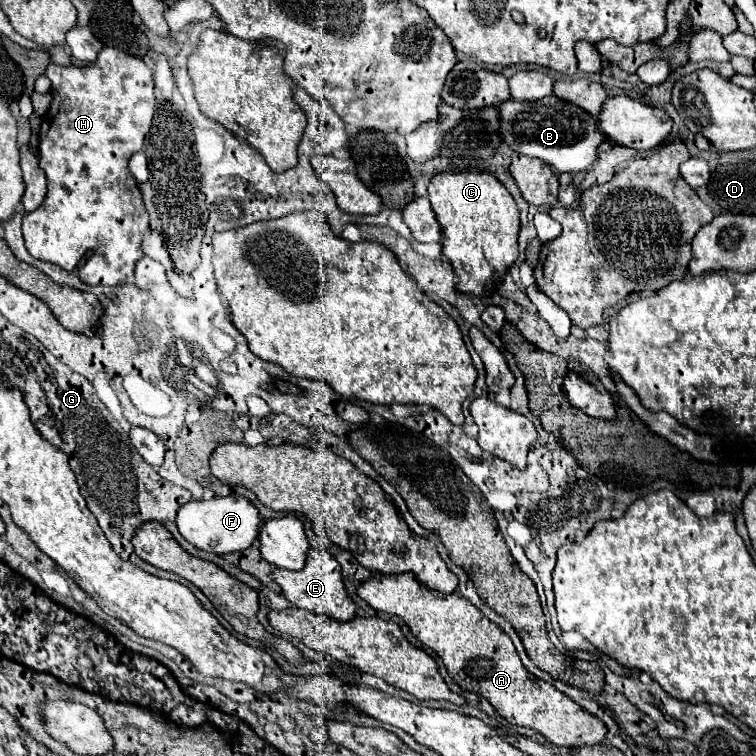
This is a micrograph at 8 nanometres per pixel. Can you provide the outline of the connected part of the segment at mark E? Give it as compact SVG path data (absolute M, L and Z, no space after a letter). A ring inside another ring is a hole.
M310 549L306 557L306 565L300 571L290 569L272 569L272 579L280 585L284 597L300 609L314 611L322 617L332 617L336 621L350 621L356 615L356 605L348 597L344 583L342 583L342 571L338 561L324 549Z

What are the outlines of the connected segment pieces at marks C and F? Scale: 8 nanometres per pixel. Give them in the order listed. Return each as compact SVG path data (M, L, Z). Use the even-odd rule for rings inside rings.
M444 171L432 177L428 199L442 229L442 253L456 273L456 289L472 297L494 291L518 257L520 213L512 195L492 173Z
M240 495L214 497L210 501L190 501L178 509L176 517L176 527L188 543L192 543L196 549L218 555L248 549L258 537L260 523L262 521L258 519L258 509Z

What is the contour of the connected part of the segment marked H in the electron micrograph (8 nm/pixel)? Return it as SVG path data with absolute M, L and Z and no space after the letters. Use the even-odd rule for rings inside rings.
M104 47L98 55L98 61L88 67L62 67L50 63L45 75L51 81L53 98L40 125L40 167L46 175L48 191L42 205L36 211L26 213L22 221L22 233L28 253L66 271L76 271L78 261L86 251L92 249L92 261L78 269L80 281L88 285L124 285L133 279L133 275L134 285L138 285L140 289L150 289L152 285L164 283L164 267L158 261L144 257L140 249L144 235L150 231L150 223L142 203L142 193L128 171L128 161L136 151L142 149L154 117L156 97L152 69L142 61L142 57L128 55L116 47Z

